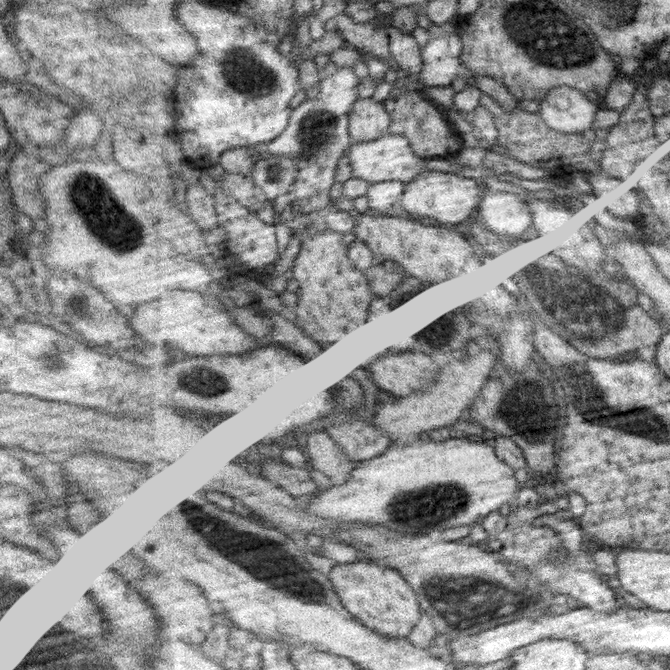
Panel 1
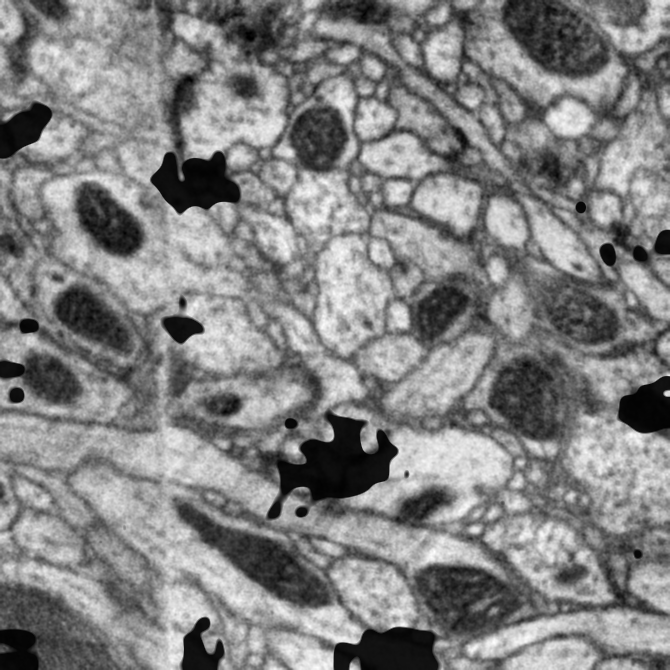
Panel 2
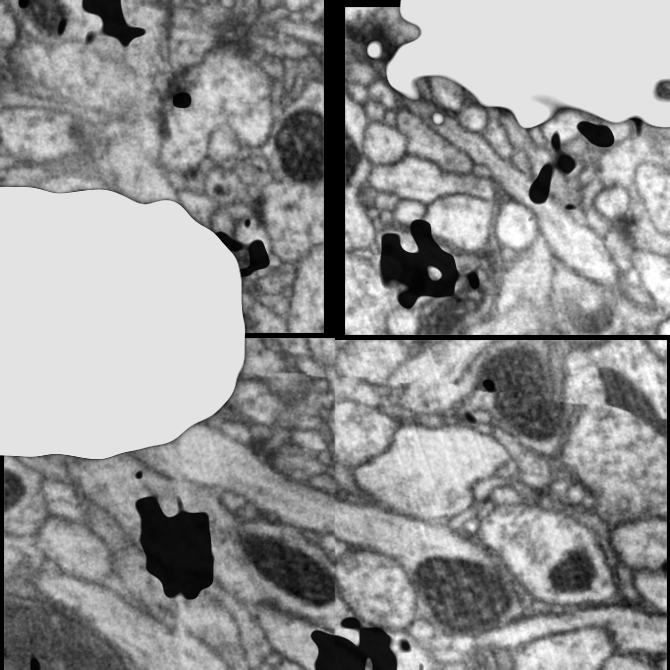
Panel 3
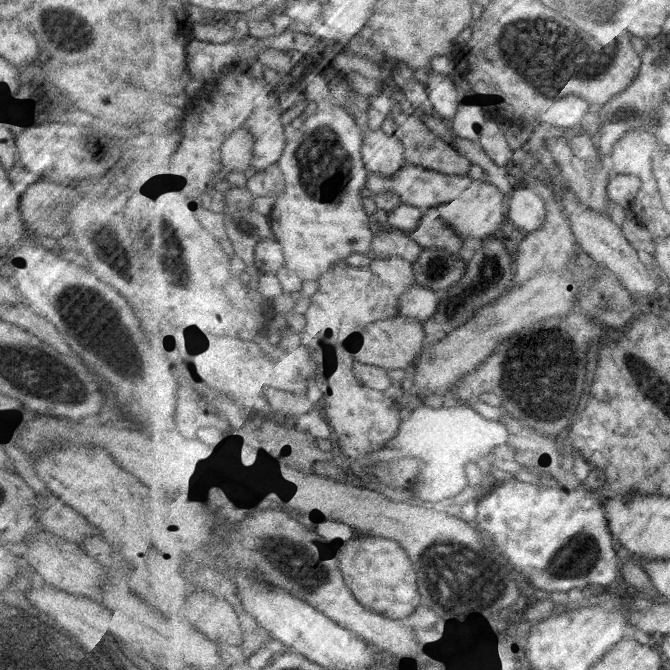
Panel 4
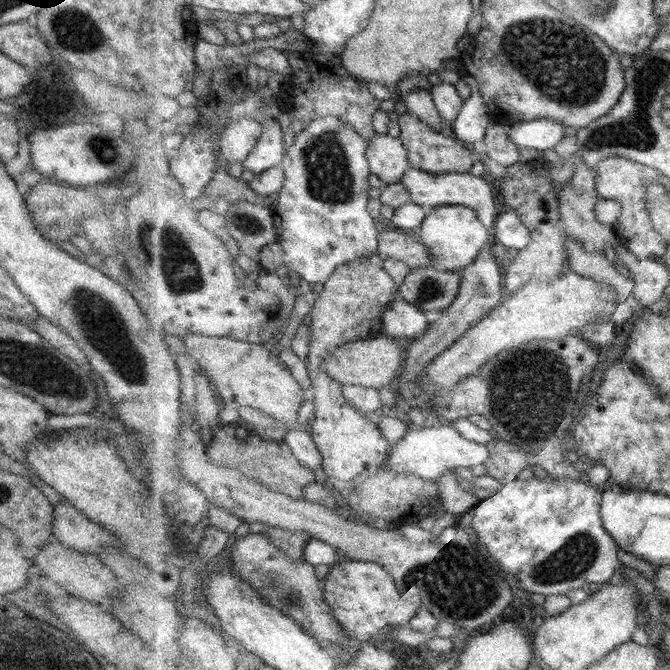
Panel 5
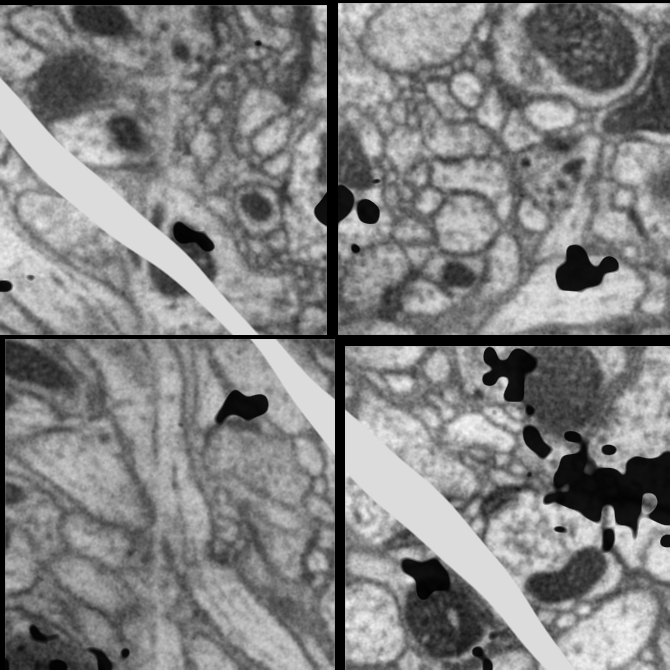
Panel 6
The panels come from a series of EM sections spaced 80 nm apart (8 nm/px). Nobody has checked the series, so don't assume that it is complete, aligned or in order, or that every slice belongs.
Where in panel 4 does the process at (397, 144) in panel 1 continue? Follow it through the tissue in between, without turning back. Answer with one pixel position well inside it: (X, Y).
(420, 187)

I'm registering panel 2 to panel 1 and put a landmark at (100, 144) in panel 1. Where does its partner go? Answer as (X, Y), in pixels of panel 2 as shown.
(100, 155)

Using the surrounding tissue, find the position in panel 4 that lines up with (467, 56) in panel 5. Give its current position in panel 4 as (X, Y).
(466, 56)

